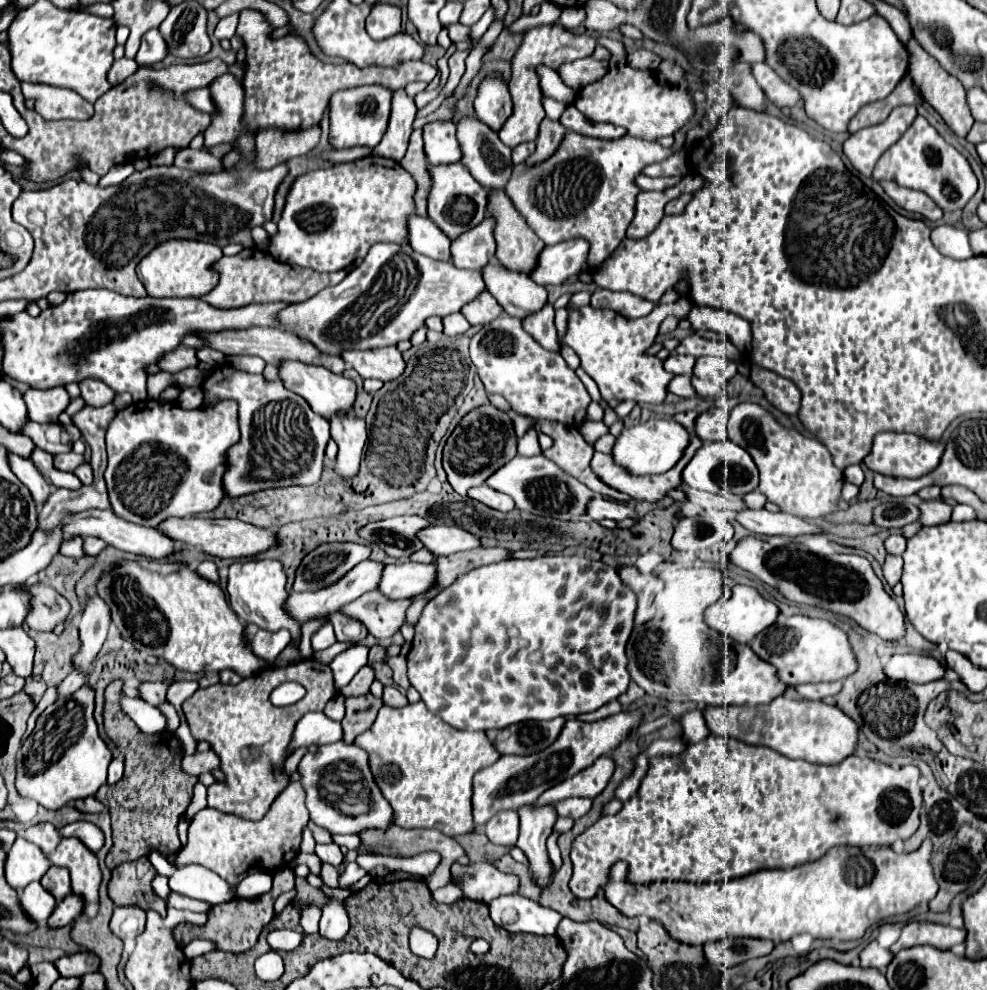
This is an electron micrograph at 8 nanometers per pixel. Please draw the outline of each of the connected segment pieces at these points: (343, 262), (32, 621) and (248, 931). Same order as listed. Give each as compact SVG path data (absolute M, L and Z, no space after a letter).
M368 155L364 159L352 163L338 163L328 169L316 169L304 173L294 179L282 217L278 221L276 235L268 237L268 245L264 247L266 253L272 253L276 261L288 261L300 267L312 267L314 271L340 271L352 265L358 257L364 259L368 249L374 243L406 243L406 219L414 213L414 189L416 183L412 181L410 173L404 173L400 165L392 159Z
M24 583L24 585L16 585L14 589L32 589L32 609L28 609L28 617L26 617L26 625L30 629L52 631L54 625L64 623L70 605L52 587L42 583L40 585Z
M272 893L262 895L258 901L232 901L226 905L216 905L208 911L208 923L198 927L198 925L180 925L174 931L176 941L184 947L192 939L210 939L218 943L218 949L230 951L230 953L244 953L254 947L258 941L258 935L264 925L268 925L274 917L274 901L278 897L272 897Z

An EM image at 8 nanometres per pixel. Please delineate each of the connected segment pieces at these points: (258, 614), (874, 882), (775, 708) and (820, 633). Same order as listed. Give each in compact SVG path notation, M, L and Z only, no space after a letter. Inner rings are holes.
M250 559L250 561L232 563L230 573L228 573L228 597L230 597L230 605L232 605L234 613L240 617L240 621L244 625L252 623L266 631L278 631L278 629L290 631L291 641L278 655L278 659L274 663L276 667L286 667L300 659L300 653L296 647L298 637L300 637L300 625L294 619L290 619L284 611L284 601L288 599L288 593L286 593L286 573L284 573L280 561Z
M924 841L922 847L914 853L894 853L890 847L832 847L824 857L804 863L792 869L772 869L756 871L738 879L722 883L684 883L684 881L666 881L650 885L630 885L624 881L628 865L618 861L612 867L610 883L604 889L604 895L610 905L614 905L626 917L648 915L650 919L662 923L662 927L680 943L688 945L706 945L710 941L726 941L728 937L756 937L770 939L774 943L790 941L798 933L810 933L814 939L860 939L866 929L886 917L902 915L922 901L930 901L938 893L938 883L932 875L930 865L932 843Z
M778 697L770 705L760 707L706 707L706 725L720 737L732 737L748 745L772 747L788 759L802 759L820 765L838 765L842 757L850 757L858 743L858 725L838 707L822 701L794 701Z
M804 615L782 617L768 629L756 635L752 651L774 665L786 685L840 681L858 669L848 635L826 619L810 619Z

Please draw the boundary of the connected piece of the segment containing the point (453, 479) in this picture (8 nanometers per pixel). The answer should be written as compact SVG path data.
M490 403L466 413L444 445L442 463L454 491L466 497L468 489L484 485L490 473L496 473L496 469L504 467L508 459L516 457L516 443L516 431L512 429L512 419L508 413L496 409Z

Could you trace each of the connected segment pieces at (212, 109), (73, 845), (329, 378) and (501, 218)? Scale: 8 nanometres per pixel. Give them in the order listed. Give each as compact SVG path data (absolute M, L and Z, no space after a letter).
M196 89L196 91L188 93L188 101L190 101L190 105L194 105L200 111L206 111L210 115L216 113L216 105L212 105L210 89Z
M70 837L62 839L48 859L54 865L66 867L70 871L72 891L82 897L84 907L90 903L98 903L98 887L102 881L102 873L98 867L98 859L92 851L84 849L84 845L76 837Z
M282 361L278 365L278 377L284 387L304 397L308 405L326 419L330 419L336 411L352 411L352 403L356 399L356 383L352 379L346 379L344 375L336 375L318 365L306 365L302 361Z
M504 189L488 191L488 207L486 207L486 211L494 219L494 223L496 223L496 227L494 227L494 237L496 237L496 243L498 243L496 257L500 259L500 263L504 267L512 269L512 271L530 273L536 267L536 259L538 259L538 253L542 251L544 243L528 227L528 223L524 221L524 217L520 217L520 213L512 205L512 201L508 201L508 195L504 193Z

